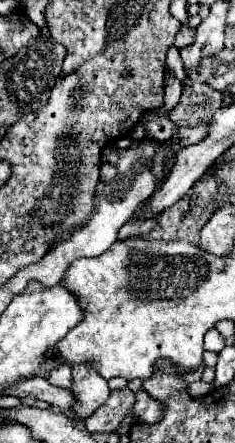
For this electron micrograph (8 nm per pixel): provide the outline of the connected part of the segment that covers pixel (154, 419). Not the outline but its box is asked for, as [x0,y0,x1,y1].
[131,390,165,424]

